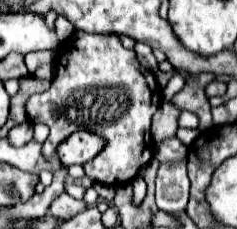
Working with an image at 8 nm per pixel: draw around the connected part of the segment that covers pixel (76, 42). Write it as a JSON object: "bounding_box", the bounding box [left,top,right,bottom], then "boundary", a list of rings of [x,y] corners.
{"bounding_box":[27,32,161,186],"boundary":[[[75,32],[67,42],[69,52],[63,56],[59,54],[55,60],[55,76],[51,88],[43,94],[33,94],[27,100],[27,118],[37,124],[47,124],[51,128],[49,138],[43,144],[43,156],[51,160],[59,142],[69,138],[77,130],[89,130],[103,138],[107,138],[107,146],[92,160],[84,164],[85,174],[96,182],[117,186],[123,182],[131,182],[139,170],[153,158],[153,142],[151,142],[151,116],[161,104],[161,88],[155,82],[153,74],[145,70],[135,50],[127,50],[121,46],[117,34],[83,34]]]}

